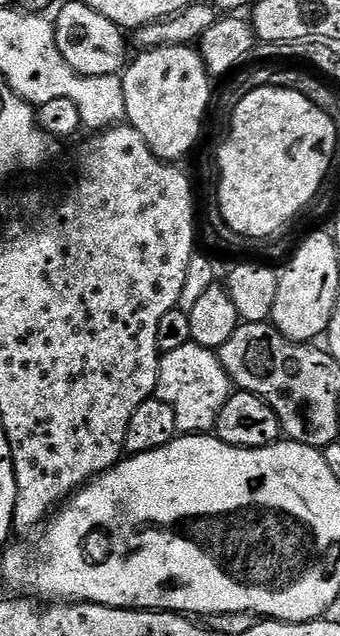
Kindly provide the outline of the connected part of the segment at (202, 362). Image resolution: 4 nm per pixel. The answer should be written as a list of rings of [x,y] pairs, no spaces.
[[[188,343],[163,353],[155,395],[176,415],[176,431],[180,434],[208,434],[215,429],[216,419],[232,395],[234,385],[213,349]]]

